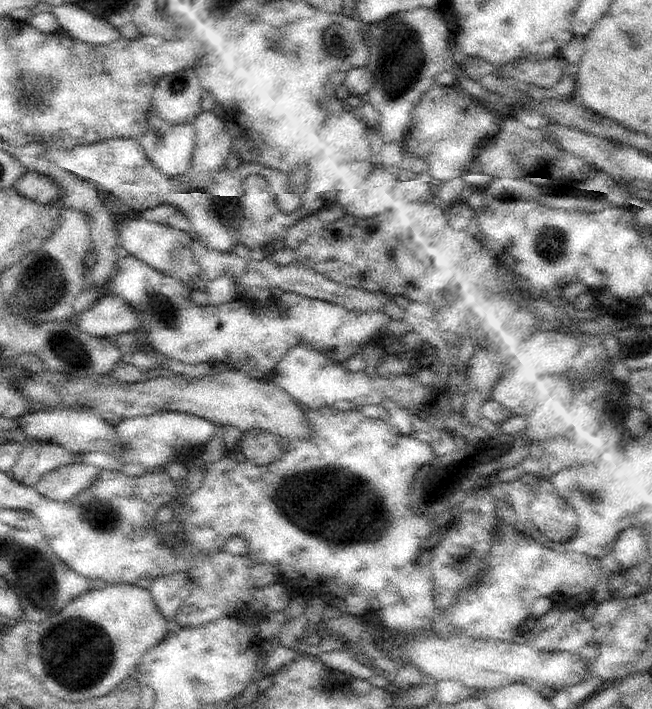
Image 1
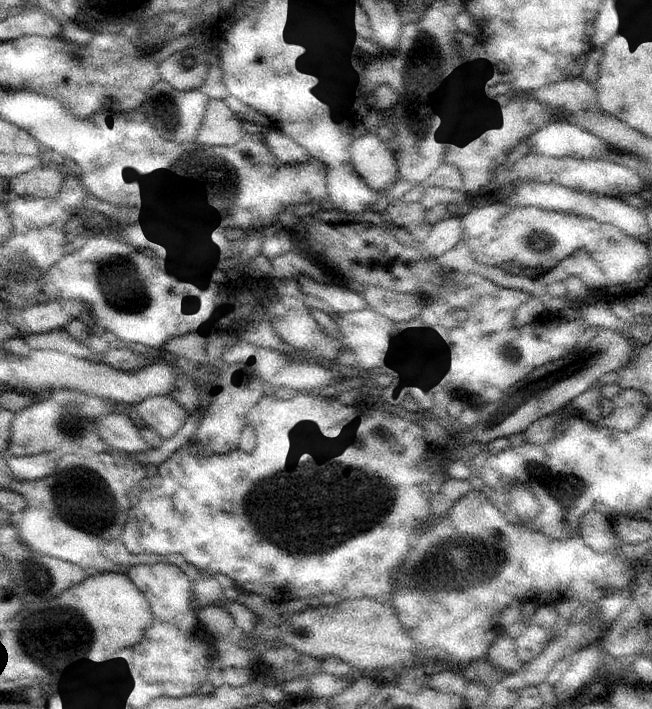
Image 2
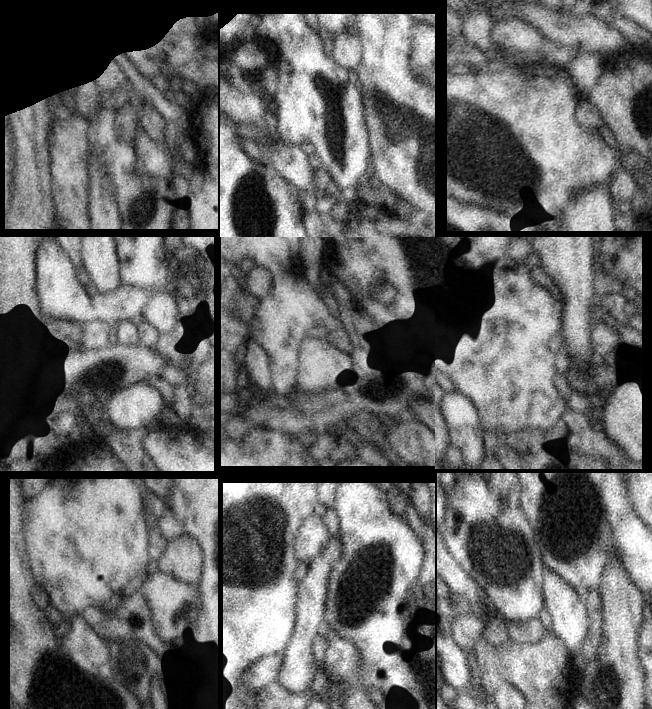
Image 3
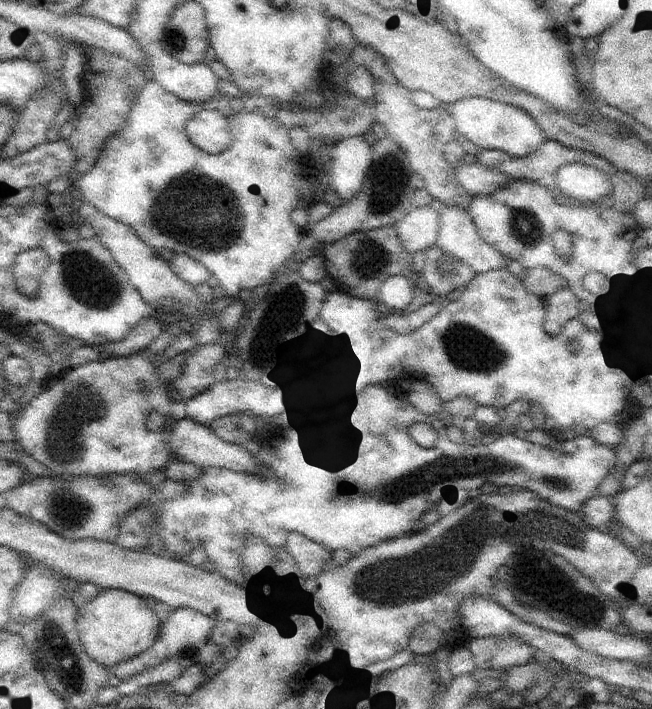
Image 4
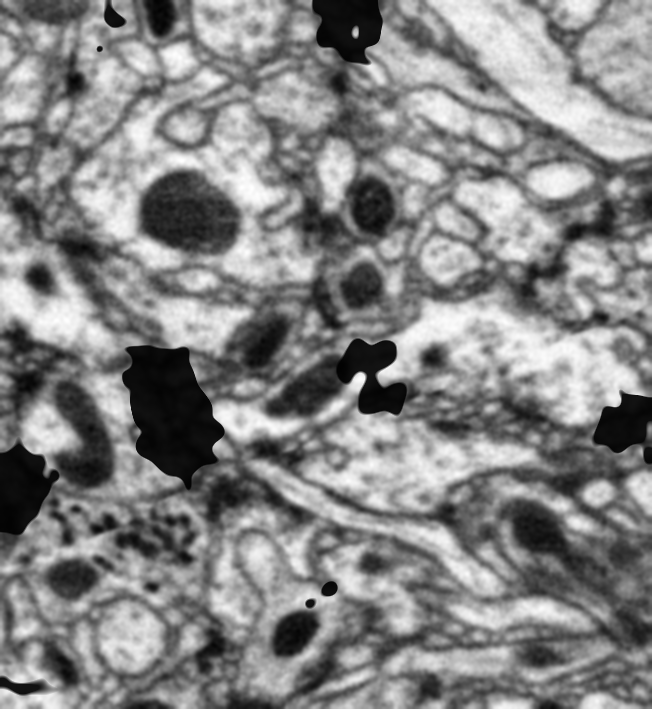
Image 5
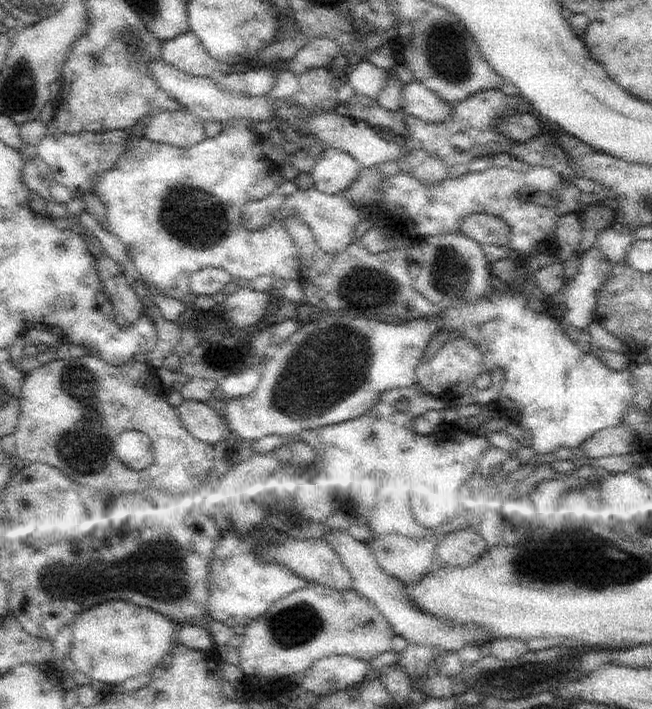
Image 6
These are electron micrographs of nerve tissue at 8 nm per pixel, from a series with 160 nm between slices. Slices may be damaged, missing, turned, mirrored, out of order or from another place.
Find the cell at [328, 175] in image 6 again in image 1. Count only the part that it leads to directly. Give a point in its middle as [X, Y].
[349, 140]

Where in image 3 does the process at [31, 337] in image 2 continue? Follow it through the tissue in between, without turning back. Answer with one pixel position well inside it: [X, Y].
[415, 441]

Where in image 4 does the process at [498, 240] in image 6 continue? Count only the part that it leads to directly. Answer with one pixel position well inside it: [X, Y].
[424, 133]

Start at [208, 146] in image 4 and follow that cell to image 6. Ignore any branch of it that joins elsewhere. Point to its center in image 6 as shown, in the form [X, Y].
[180, 128]

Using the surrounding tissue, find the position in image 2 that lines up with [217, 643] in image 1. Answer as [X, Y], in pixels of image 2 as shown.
[189, 637]

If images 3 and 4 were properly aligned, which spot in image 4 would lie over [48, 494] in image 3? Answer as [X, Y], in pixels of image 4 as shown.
[327, 34]

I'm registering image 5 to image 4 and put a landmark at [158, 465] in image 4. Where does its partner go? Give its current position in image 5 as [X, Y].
[151, 481]

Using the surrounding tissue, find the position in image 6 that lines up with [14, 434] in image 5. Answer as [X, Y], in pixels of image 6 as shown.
[13, 420]

